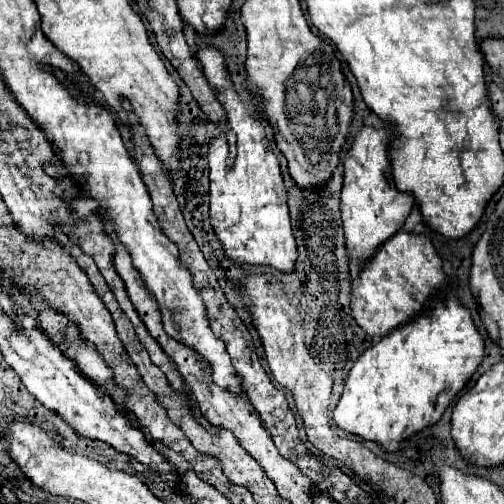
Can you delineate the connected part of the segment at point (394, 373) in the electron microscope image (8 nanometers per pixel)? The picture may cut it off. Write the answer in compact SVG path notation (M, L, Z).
M448 290L438 300L434 300L434 306L430 310L420 312L408 322L408 326L402 326L390 336L380 338L378 344L370 346L370 350L366 350L358 358L358 362L350 370L340 402L332 414L334 424L344 432L360 436L362 440L380 444L386 452L398 452L404 440L442 418L450 402L468 384L468 380L480 366L482 356L484 342L476 332L470 310L460 306L460 300Z

